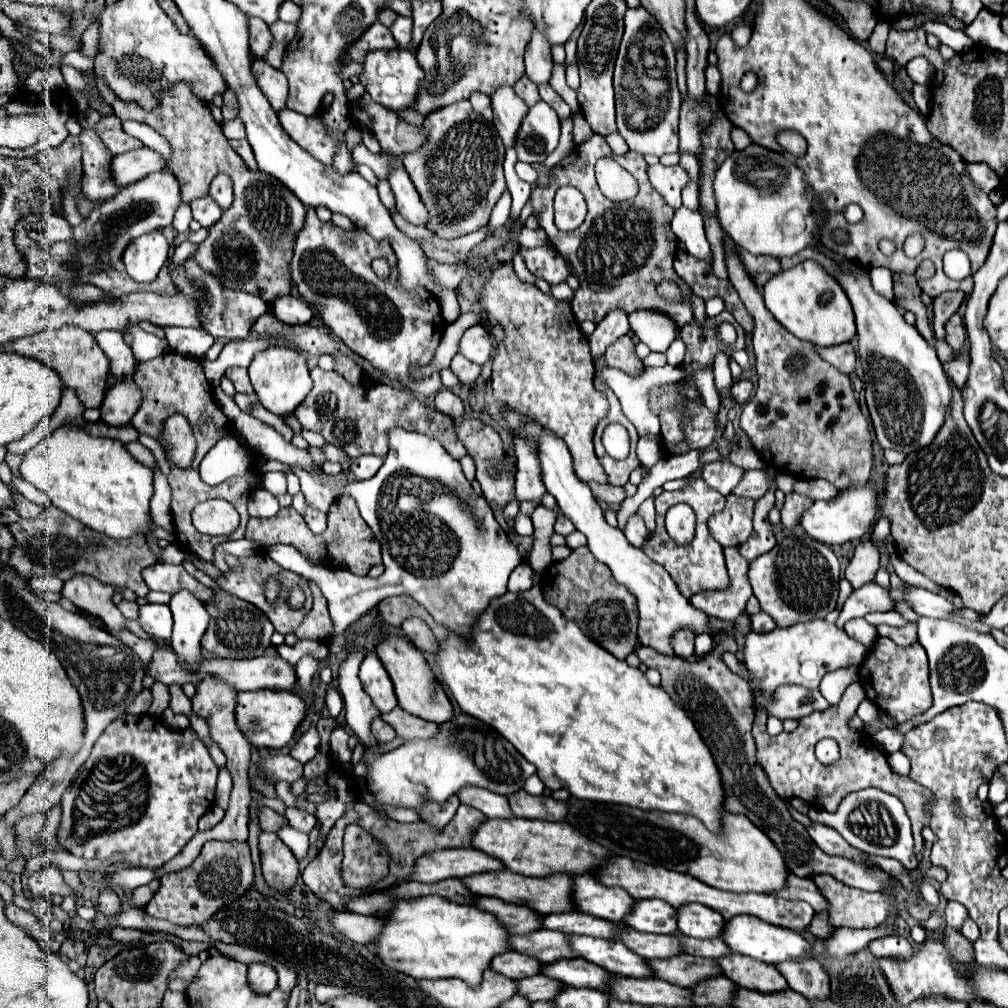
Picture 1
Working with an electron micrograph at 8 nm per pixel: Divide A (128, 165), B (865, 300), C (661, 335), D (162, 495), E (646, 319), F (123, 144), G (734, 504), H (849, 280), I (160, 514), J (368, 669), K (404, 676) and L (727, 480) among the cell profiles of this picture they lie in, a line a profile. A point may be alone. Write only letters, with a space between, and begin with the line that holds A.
A
B H
C E
D I
F
G
J
K
L

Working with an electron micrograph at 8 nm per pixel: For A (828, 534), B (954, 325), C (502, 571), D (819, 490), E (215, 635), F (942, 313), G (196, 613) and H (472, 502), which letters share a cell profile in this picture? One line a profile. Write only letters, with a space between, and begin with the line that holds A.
A
B
C H
D
E
F
G

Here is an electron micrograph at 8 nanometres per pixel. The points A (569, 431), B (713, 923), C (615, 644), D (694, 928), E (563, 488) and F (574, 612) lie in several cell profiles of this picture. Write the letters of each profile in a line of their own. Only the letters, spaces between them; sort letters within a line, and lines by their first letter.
A
B D
C F
E

